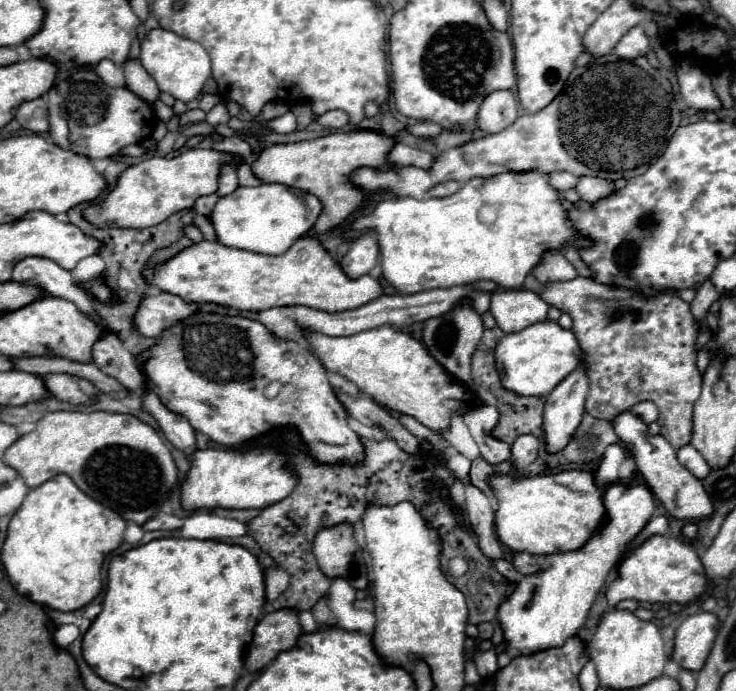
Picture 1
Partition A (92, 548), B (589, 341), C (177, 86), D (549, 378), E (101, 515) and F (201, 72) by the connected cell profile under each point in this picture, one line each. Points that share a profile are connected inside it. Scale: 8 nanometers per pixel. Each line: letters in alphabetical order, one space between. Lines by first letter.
A E
B
C F
D

